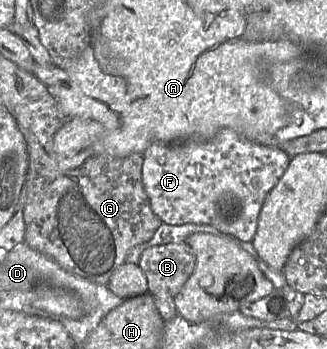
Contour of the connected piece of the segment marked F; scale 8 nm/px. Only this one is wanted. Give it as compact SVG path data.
M230 128L207 141L154 142L142 158L143 186L153 212L163 223L206 224L249 243L256 234L264 201L291 159L283 150L248 141Z

